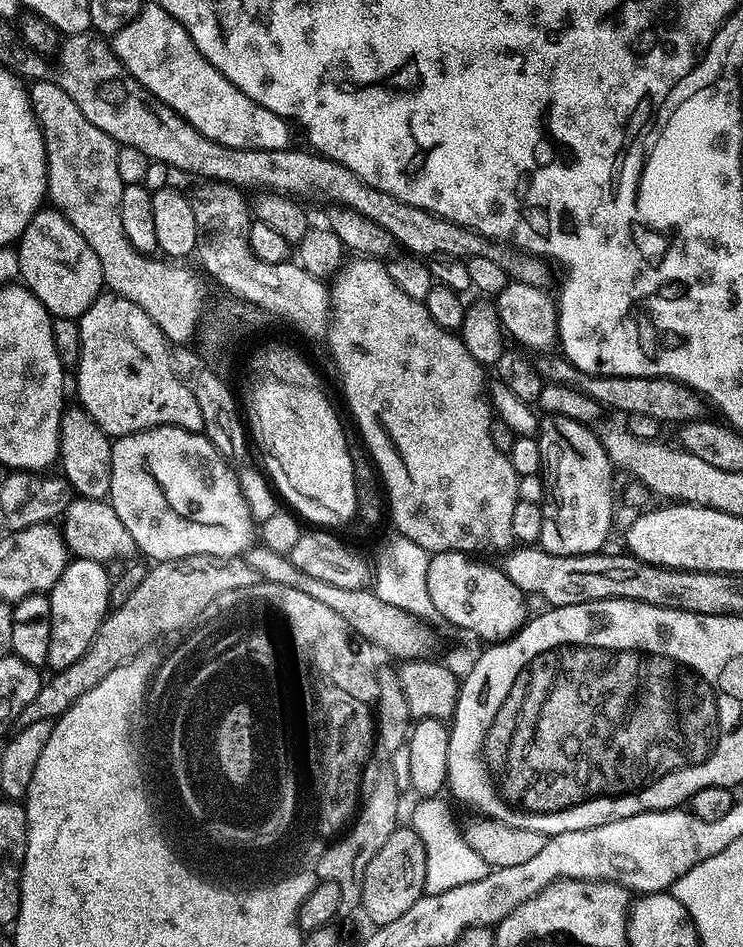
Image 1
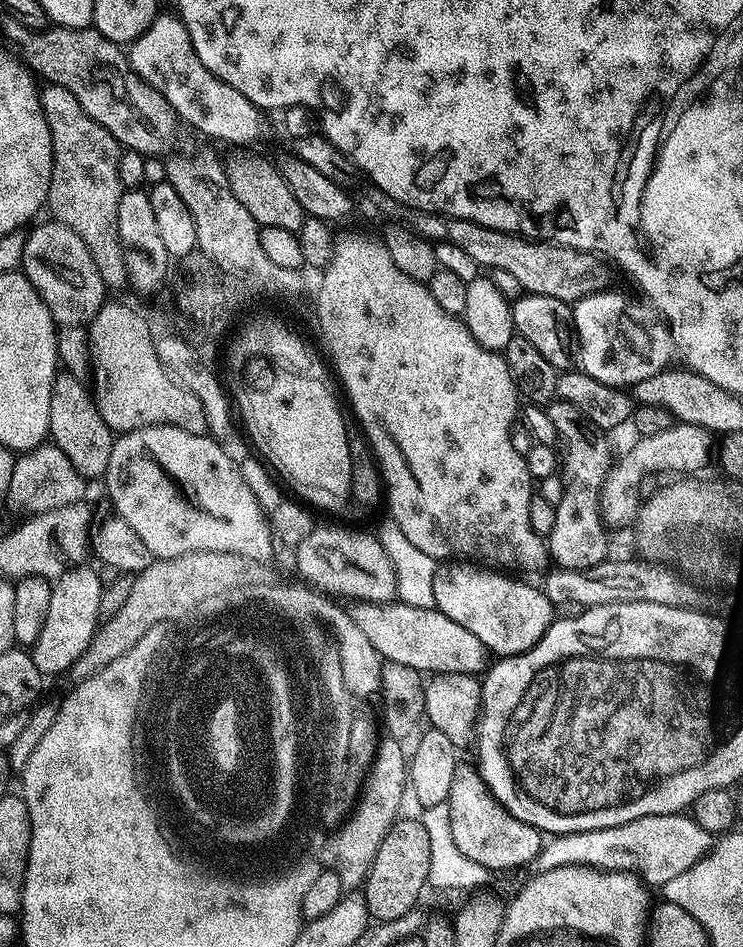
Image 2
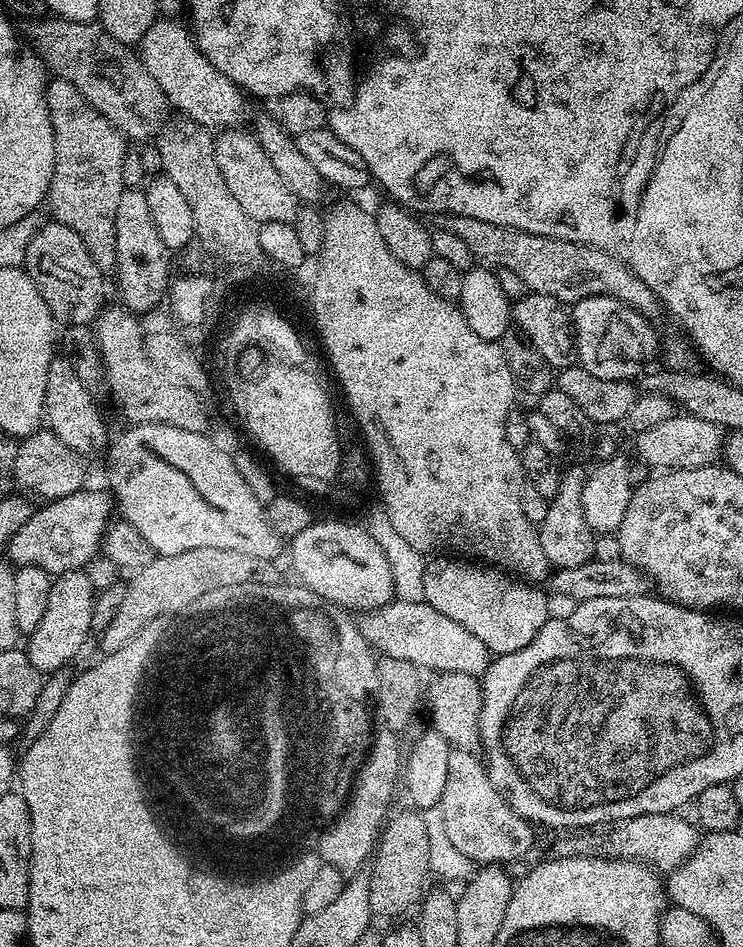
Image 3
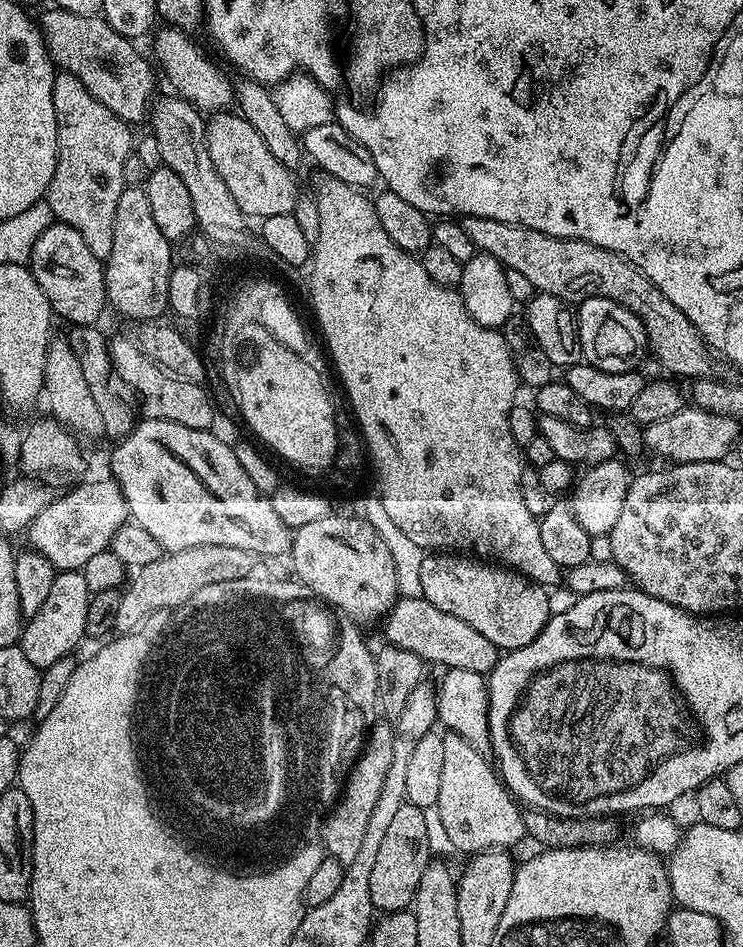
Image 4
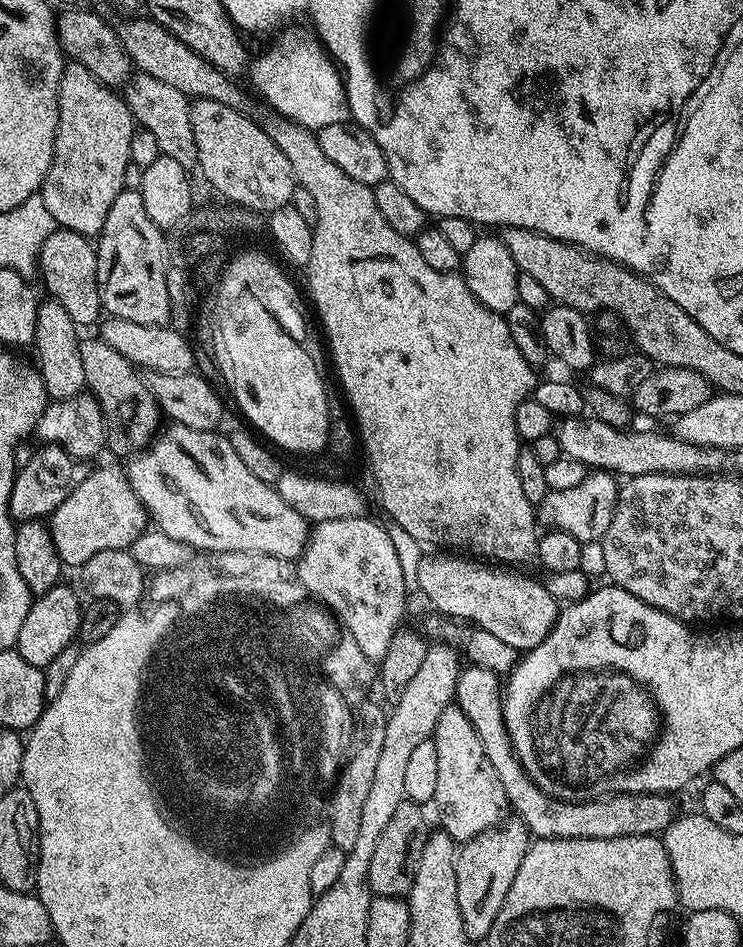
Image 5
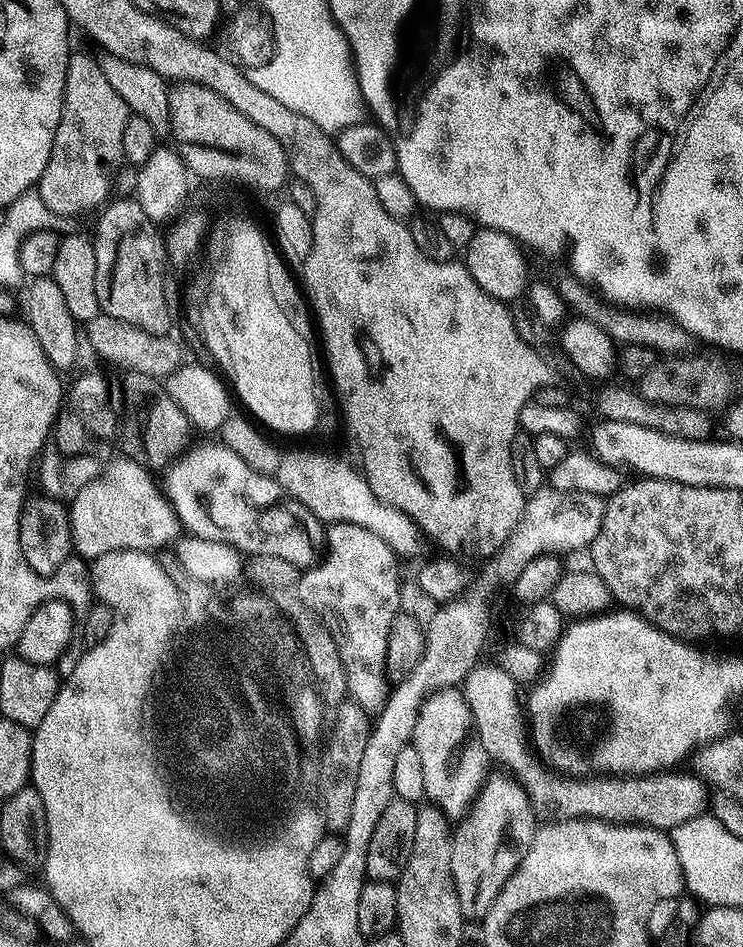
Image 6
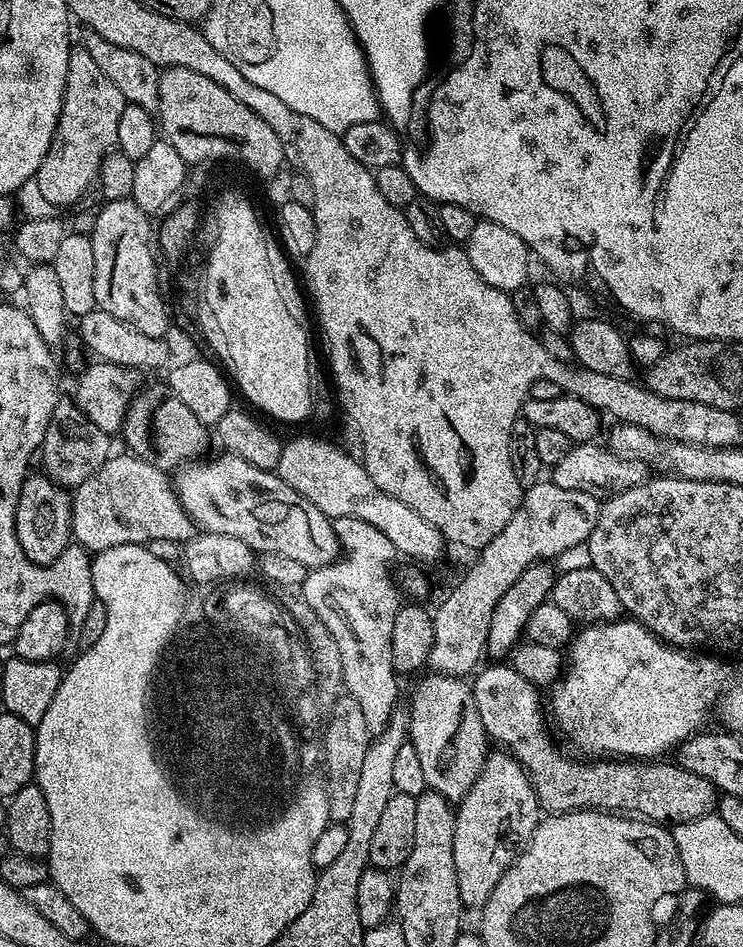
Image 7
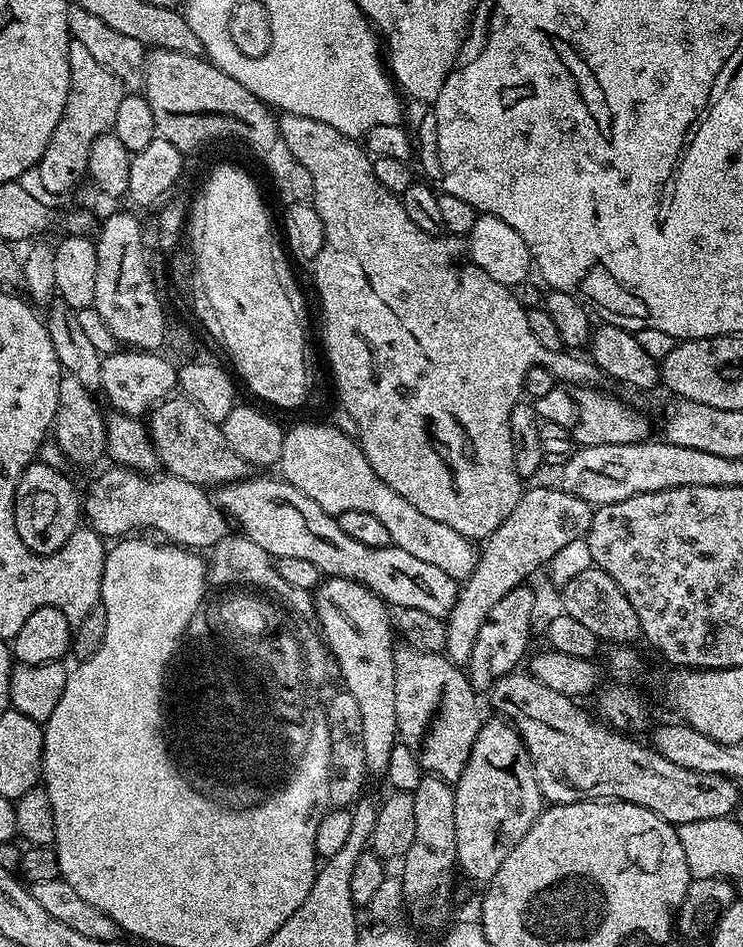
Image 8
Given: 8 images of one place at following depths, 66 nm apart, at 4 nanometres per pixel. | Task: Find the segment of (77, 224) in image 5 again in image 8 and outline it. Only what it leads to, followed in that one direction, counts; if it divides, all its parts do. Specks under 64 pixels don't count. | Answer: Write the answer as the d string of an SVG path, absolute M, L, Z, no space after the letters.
M69 39L68 61L70 90L66 106L62 110L62 118L58 118L58 126L54 126L54 134L50 134L50 142L38 165L46 190L57 194L70 191L80 179L87 177L88 161L94 156L92 147L99 136L107 137L111 133L118 106L126 95L124 83L114 78L114 74L110 74L106 66L101 66L88 53L86 46L82 46L82 42Z

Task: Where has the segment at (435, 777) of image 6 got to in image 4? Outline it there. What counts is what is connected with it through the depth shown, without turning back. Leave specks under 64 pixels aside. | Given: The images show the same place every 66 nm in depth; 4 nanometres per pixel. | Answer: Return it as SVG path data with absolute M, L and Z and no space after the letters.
M449 731L442 742L442 787L434 811L442 818L442 827L458 853L508 850L511 844L525 839L522 808L505 786L493 761L466 738Z

